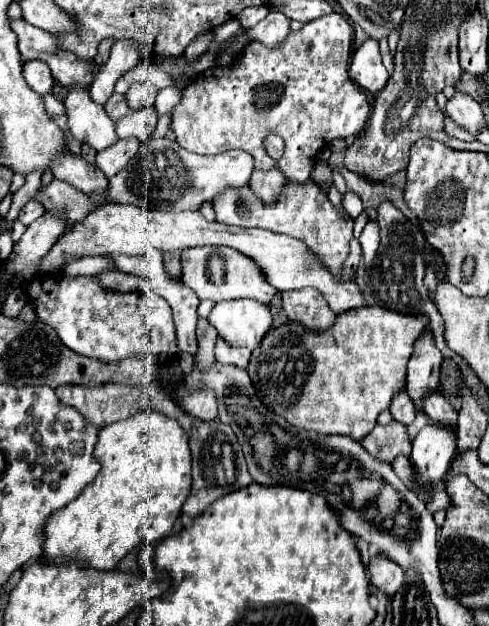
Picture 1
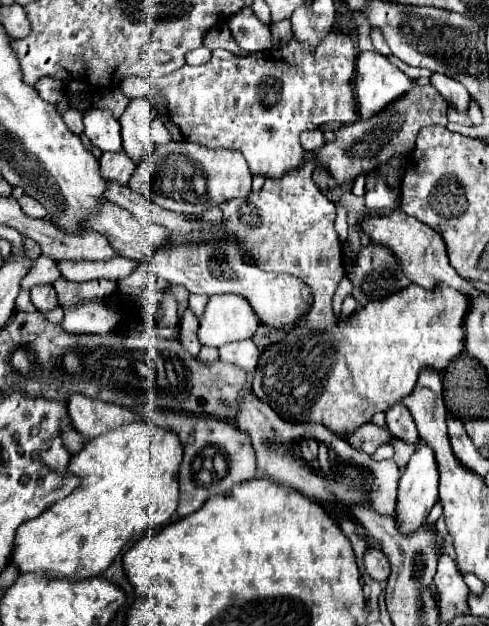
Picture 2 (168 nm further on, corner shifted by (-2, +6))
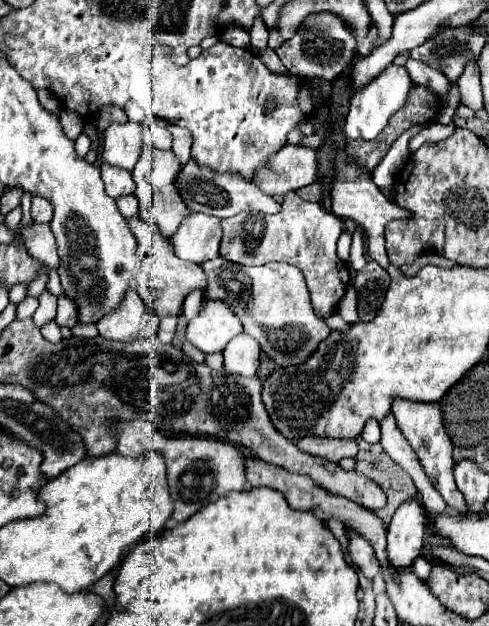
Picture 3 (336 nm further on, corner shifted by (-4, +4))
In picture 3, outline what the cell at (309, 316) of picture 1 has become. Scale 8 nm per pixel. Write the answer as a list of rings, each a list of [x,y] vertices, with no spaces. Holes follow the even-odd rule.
[[[286,193],[284,195],[284,203],[282,203],[282,211],[276,215],[264,215],[264,213],[238,213],[234,217],[222,219],[222,247],[220,247],[220,255],[232,263],[238,265],[264,265],[270,261],[284,261],[290,263],[294,267],[298,267],[306,279],[308,291],[310,291],[310,299],[312,299],[312,307],[314,313],[322,319],[330,317],[340,299],[346,293],[348,281],[350,281],[350,271],[346,267],[344,261],[338,259],[336,255],[336,241],[342,233],[342,219],[336,217],[334,213],[326,211],[320,203],[310,203],[300,199],[296,193]]]

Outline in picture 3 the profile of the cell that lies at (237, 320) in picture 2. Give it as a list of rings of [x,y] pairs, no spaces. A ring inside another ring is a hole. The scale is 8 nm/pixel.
[[[206,301],[202,311],[188,321],[186,339],[202,353],[224,351],[226,343],[242,333],[236,313],[222,301]]]

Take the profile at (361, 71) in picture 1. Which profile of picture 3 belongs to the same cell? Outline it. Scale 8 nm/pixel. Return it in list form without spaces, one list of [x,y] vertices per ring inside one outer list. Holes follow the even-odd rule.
[[[390,65],[388,69],[384,69],[372,83],[368,83],[364,89],[360,89],[352,97],[350,111],[348,111],[348,117],[346,117],[346,123],[344,123],[346,139],[348,141],[354,141],[354,139],[372,141],[372,139],[376,139],[382,133],[382,129],[386,127],[388,119],[396,113],[396,109],[400,109],[406,103],[410,87],[412,87],[412,81],[410,81],[404,67]]]

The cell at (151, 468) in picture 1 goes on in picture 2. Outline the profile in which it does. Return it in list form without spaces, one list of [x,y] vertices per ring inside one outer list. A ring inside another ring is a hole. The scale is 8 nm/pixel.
[[[134,421],[130,425],[116,427],[100,437],[90,439],[70,461],[70,471],[82,477],[82,483],[62,501],[48,507],[36,519],[22,523],[16,529],[16,545],[12,561],[22,573],[36,573],[58,579],[88,579],[102,575],[124,545],[146,529],[162,527],[176,513],[180,487],[178,467],[182,463],[182,443],[174,431],[150,425],[146,421]]]

